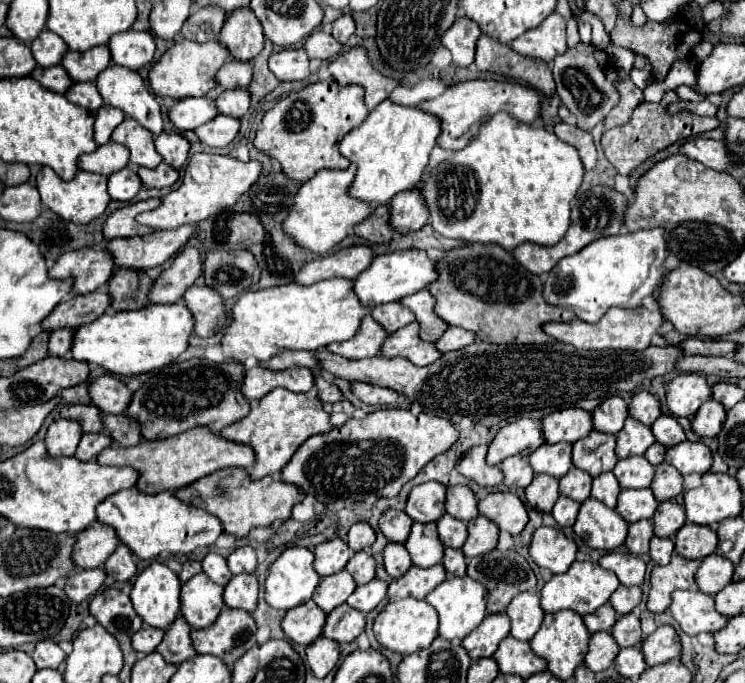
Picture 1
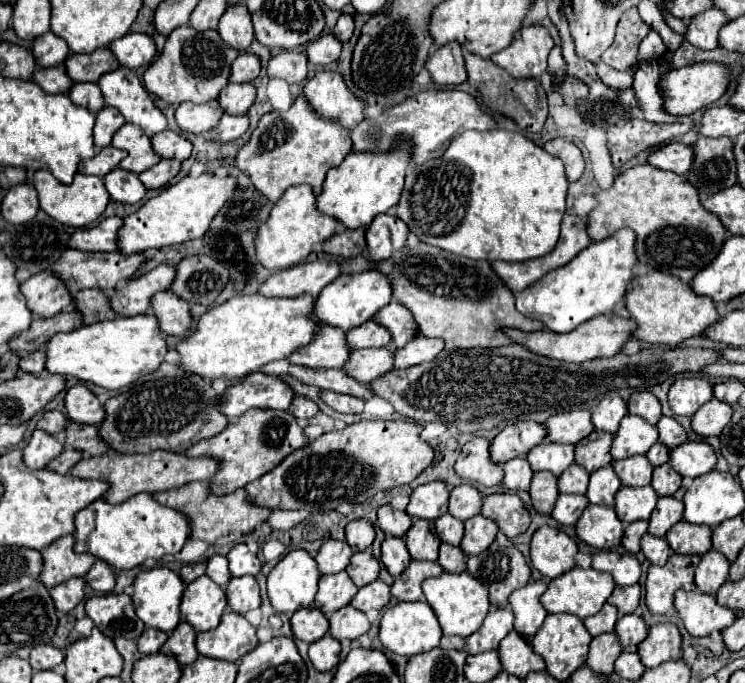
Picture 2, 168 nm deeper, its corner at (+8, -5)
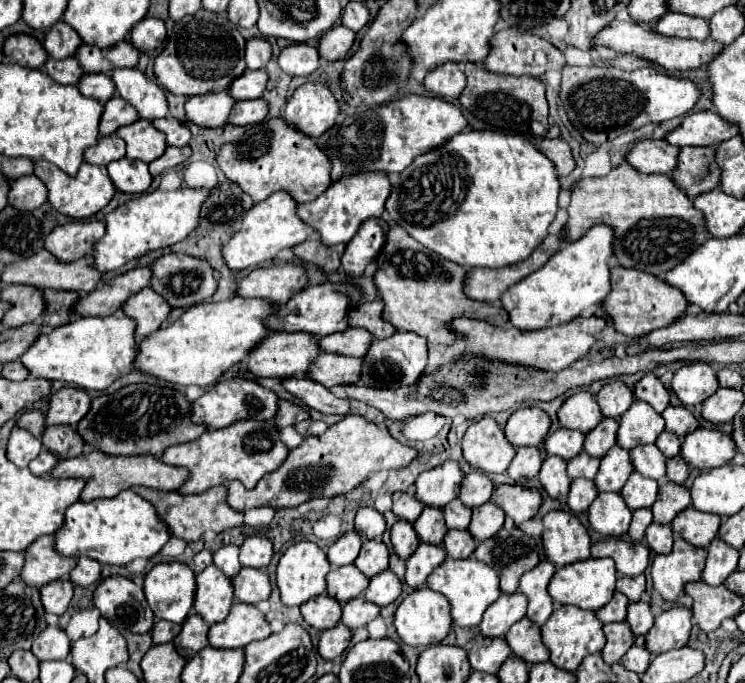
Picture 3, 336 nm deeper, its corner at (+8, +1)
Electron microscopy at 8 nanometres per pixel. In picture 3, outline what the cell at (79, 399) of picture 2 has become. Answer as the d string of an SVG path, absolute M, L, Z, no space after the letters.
M63 387L51 395L47 409L47 425L77 425L91 409L91 397L83 389Z

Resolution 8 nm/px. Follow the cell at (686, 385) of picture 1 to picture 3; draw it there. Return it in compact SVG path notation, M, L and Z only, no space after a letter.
M689 363L689 365L683 365L673 375L671 387L685 407L693 407L703 403L707 397L711 397L717 391L719 383L711 365Z

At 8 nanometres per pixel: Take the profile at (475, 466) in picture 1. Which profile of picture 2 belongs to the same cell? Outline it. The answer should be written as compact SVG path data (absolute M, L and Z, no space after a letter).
M473 437L459 449L455 471L463 481L483 483L493 487L503 479L503 465L493 463L489 455L489 441L485 437Z

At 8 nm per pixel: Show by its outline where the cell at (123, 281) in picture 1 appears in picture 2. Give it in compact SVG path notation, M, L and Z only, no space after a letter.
M87 289L87 291L77 291L73 295L75 309L83 315L83 325L91 325L95 321L109 321L115 319L117 315L109 307L109 299L103 291Z

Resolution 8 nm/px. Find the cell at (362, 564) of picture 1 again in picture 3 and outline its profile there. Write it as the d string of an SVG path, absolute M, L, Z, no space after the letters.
M365 541L353 563L363 575L373 577L389 567L389 549L383 541Z

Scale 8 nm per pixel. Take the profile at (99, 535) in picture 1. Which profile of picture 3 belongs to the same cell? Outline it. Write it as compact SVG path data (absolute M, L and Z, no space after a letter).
M43 535L25 549L25 567L21 571L21 579L27 585L43 587L55 579L67 579L75 565L77 557L59 557L59 553L55 553L53 535Z

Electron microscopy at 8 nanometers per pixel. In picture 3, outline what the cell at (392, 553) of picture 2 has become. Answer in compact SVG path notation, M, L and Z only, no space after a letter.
M397 521L391 527L391 545L399 559L407 559L413 555L413 551L419 547L419 539L413 531L413 525L407 521Z

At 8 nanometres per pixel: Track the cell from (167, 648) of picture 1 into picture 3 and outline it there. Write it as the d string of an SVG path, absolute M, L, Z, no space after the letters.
M197 613L189 615L187 621L181 625L181 633L173 639L179 655L189 659L191 655L197 655L203 647L207 647L207 629L209 625Z

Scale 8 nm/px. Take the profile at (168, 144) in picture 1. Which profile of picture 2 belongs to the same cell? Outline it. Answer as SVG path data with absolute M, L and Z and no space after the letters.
M165 131L165 133L157 133L151 137L153 149L163 157L163 159L179 159L185 161L191 155L191 141L187 141L185 137L181 137L179 133L173 131Z

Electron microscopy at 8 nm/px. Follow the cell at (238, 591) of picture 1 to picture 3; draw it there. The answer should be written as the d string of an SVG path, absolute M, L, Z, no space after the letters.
M241 569L231 581L235 587L235 601L239 603L255 605L271 593L269 577L263 569Z

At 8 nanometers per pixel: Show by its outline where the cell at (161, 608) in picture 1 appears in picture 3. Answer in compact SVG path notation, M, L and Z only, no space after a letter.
M177 561L157 563L145 575L143 591L155 617L181 625L193 607L195 575Z

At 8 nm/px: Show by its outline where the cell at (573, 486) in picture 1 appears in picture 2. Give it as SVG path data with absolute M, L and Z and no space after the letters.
M577 463L569 465L561 477L559 477L559 491L561 493L579 493L583 495L589 485L589 471L585 467L579 467Z

